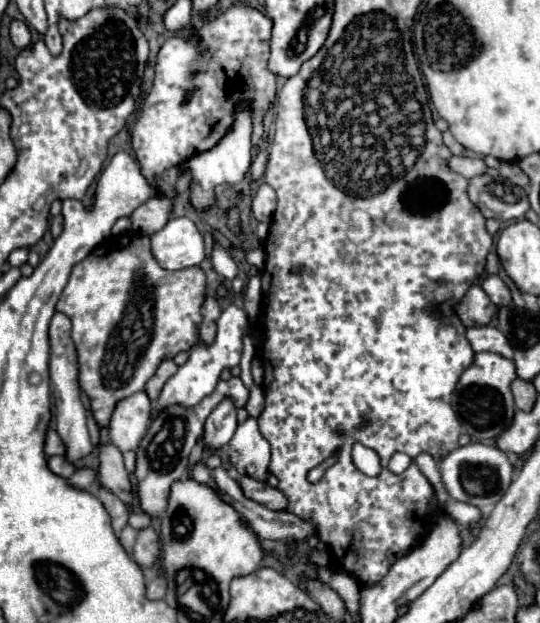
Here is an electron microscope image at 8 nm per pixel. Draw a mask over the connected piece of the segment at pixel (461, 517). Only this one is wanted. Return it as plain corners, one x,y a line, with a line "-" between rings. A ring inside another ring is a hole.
450,501
448,507
446,507
446,513
460,525
460,527
470,527
474,523
478,523
484,513
474,507
474,505
468,505
468,503
460,503
460,501

